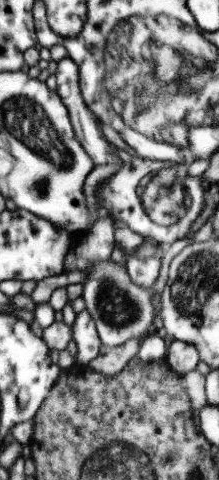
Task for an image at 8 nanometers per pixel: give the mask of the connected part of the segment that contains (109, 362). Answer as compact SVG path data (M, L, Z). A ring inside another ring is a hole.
M129 339L126 343L116 347L110 347L105 354L97 355L87 365L94 371L104 375L116 375L123 367L137 355L141 340Z

